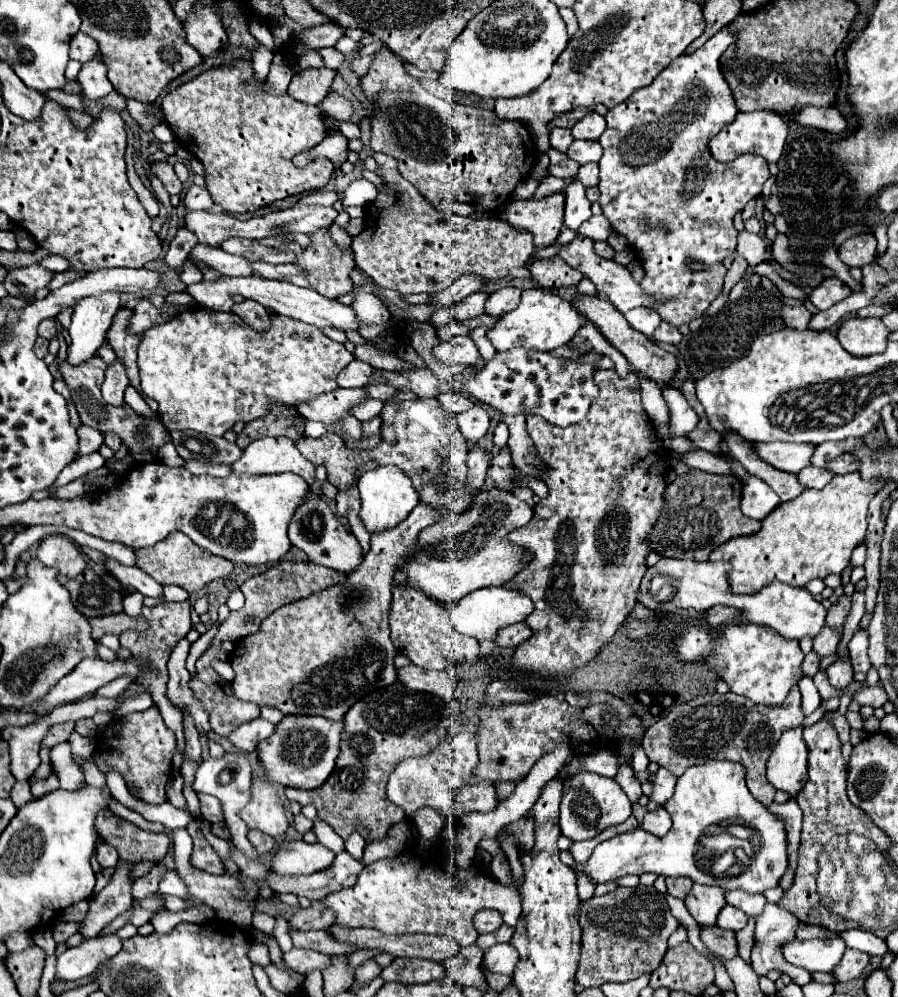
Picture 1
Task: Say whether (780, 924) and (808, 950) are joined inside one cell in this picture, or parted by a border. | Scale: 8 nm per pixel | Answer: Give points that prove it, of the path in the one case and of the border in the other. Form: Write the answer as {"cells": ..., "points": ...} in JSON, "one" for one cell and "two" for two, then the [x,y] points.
{"cells":"two","points":[[795,938],[781,946],[781,956],[784,956],[788,963],[804,968],[811,974]]}

